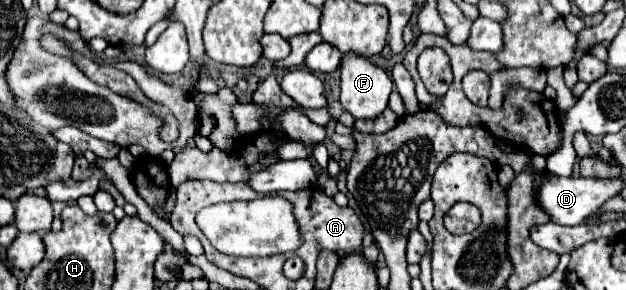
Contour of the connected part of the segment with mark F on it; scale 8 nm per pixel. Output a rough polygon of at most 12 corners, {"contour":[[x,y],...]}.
{"contour":[[345,53],[341,105],[377,117],[393,81],[367,57]]}

